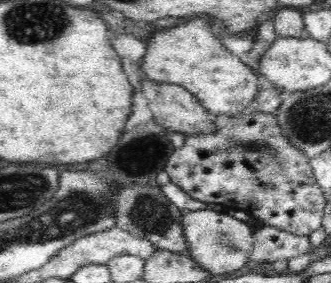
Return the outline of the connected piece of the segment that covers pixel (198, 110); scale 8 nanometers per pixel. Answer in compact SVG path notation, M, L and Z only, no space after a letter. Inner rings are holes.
M144 77L141 87L154 120L165 129L186 136L211 133L217 129L215 122L209 120L209 112L183 86L157 83Z

